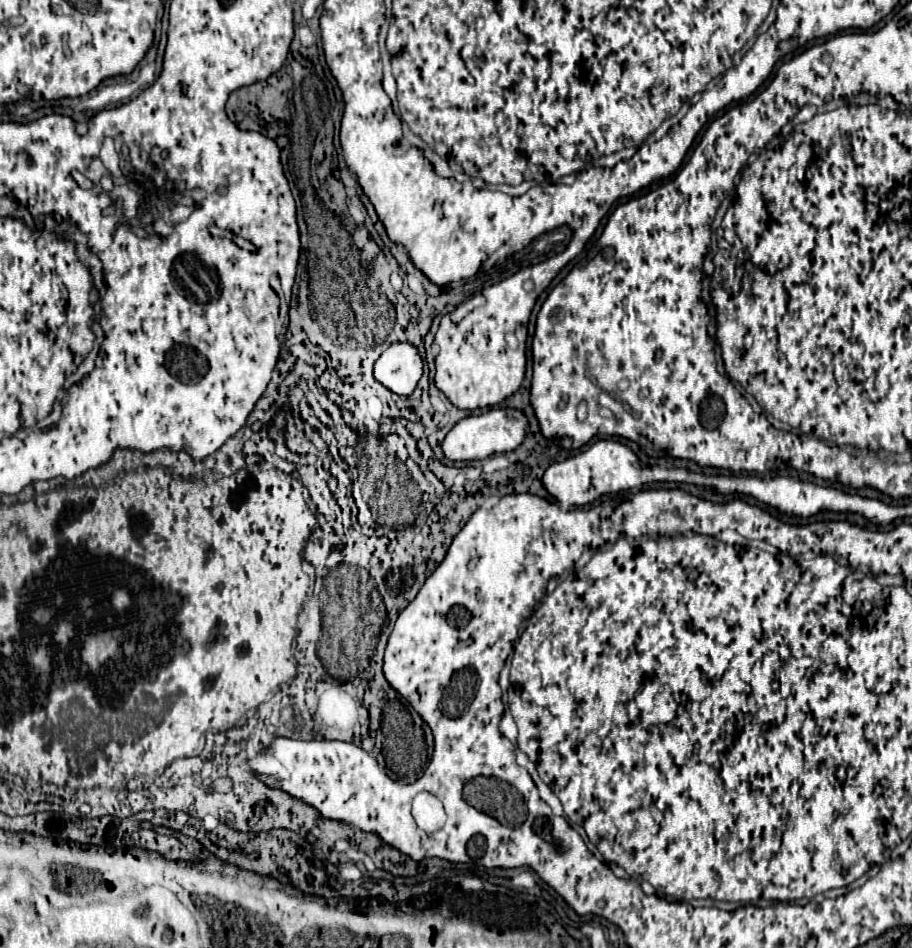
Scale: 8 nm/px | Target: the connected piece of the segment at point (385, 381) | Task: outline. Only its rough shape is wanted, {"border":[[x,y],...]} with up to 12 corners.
{"border":[[399,341],[375,361],[373,375],[409,397],[423,375],[415,345]]}

